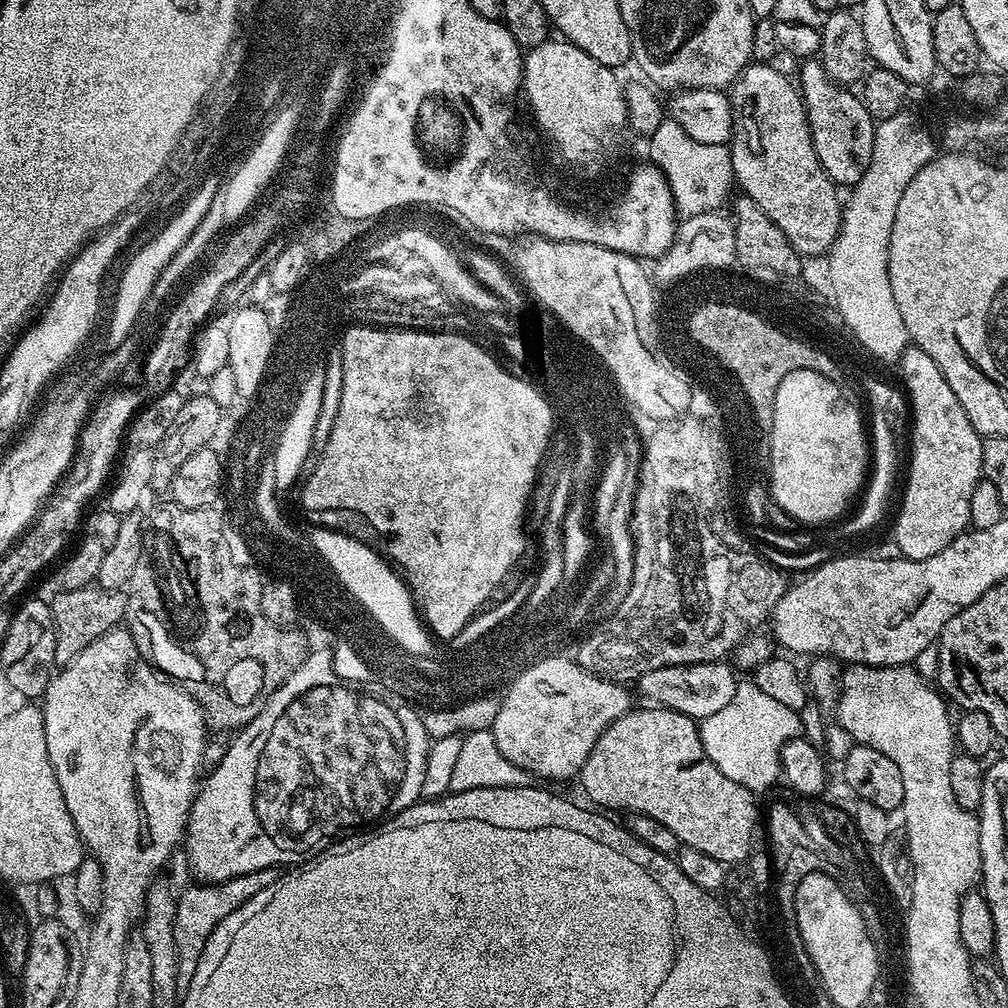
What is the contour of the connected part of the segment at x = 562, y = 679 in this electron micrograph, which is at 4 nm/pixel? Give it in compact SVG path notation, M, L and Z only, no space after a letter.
M548 660L548 664L532 668L511 689L494 718L490 731L494 742L498 742L498 750L533 777L541 776L544 780L579 777L600 735L633 707L632 696L623 683L602 677L581 675L572 664L564 664L564 660Z

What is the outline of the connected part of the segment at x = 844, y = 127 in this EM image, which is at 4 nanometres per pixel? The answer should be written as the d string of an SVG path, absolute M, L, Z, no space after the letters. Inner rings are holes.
M808 58L799 65L798 87L808 111L808 125L818 154L818 162L837 186L854 186L866 174L874 154L877 121L866 110L863 99L855 91L828 77L819 59ZM800 78L800 80L799 80Z

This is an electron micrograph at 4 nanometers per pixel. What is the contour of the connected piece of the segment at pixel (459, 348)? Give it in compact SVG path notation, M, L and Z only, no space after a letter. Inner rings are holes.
M368 326L349 327L342 336L344 365L341 400L337 402L330 420L330 424L338 424L330 426L336 434L326 434L334 436L334 440L329 444L326 460L317 473L315 485L309 485L306 493L309 503L350 504L352 508L362 509L362 512L370 515L380 531L389 536L388 544L392 543L392 552L396 556L395 567L402 573L413 597L421 603L432 627L433 637L444 642L455 639L472 608L487 596L492 584L500 579L504 569L515 560L520 550L518 545L521 544L518 533L526 528L524 511L528 508L528 499L533 499L540 466L548 455L554 437L553 405L546 402L545 393L527 384L526 379L512 375L507 367L500 368L499 362L490 353L480 348L464 348L463 338L455 331L445 330L397 330L396 338L390 338L390 327L376 327L376 338L372 338L368 334Z

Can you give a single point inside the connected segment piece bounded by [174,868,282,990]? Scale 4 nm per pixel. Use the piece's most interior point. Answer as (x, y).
(199, 909)

